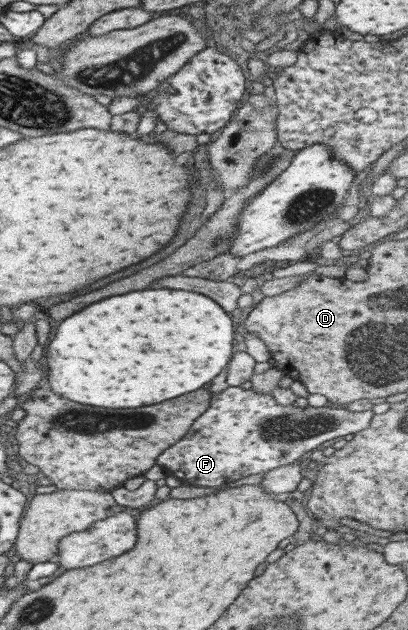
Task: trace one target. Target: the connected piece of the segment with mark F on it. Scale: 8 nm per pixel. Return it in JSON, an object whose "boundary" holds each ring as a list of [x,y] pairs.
{"boundary":[[[226,387],[219,393],[211,393],[209,406],[205,412],[194,420],[172,447],[160,453],[155,463],[161,467],[165,476],[179,478],[184,484],[194,487],[218,487],[221,484],[236,481],[241,478],[266,473],[274,468],[288,465],[308,451],[314,451],[323,442],[348,434],[356,435],[370,425],[373,418],[371,410],[365,412],[349,412],[344,406],[321,408],[298,408],[294,404],[281,406],[274,402],[271,394],[254,392],[252,388],[245,390],[241,387]]]}

